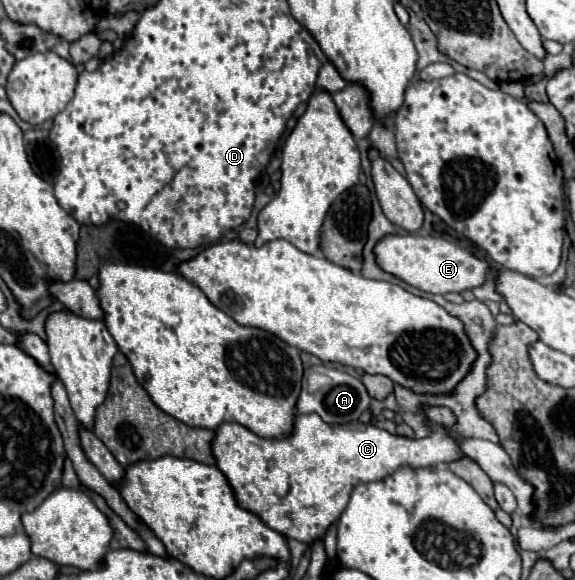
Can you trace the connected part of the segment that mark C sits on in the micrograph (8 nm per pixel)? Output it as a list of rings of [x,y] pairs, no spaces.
[[[299,414],[295,418],[295,432],[281,440],[261,438],[235,422],[223,424],[215,432],[213,454],[217,458],[219,470],[227,476],[231,488],[235,490],[235,498],[241,508],[259,514],[267,526],[281,532],[283,536],[305,544],[313,544],[315,540],[321,540],[327,528],[339,520],[341,512],[349,502],[351,490],[357,484],[383,480],[385,476],[393,474],[401,466],[419,470],[419,468],[435,468],[439,464],[447,466],[449,462],[465,458],[459,440],[453,438],[447,430],[435,430],[425,438],[405,438],[405,436],[389,434],[387,430],[377,428],[373,424],[363,424],[359,420],[355,422],[355,426],[353,424],[331,426],[323,422],[319,414]]]

